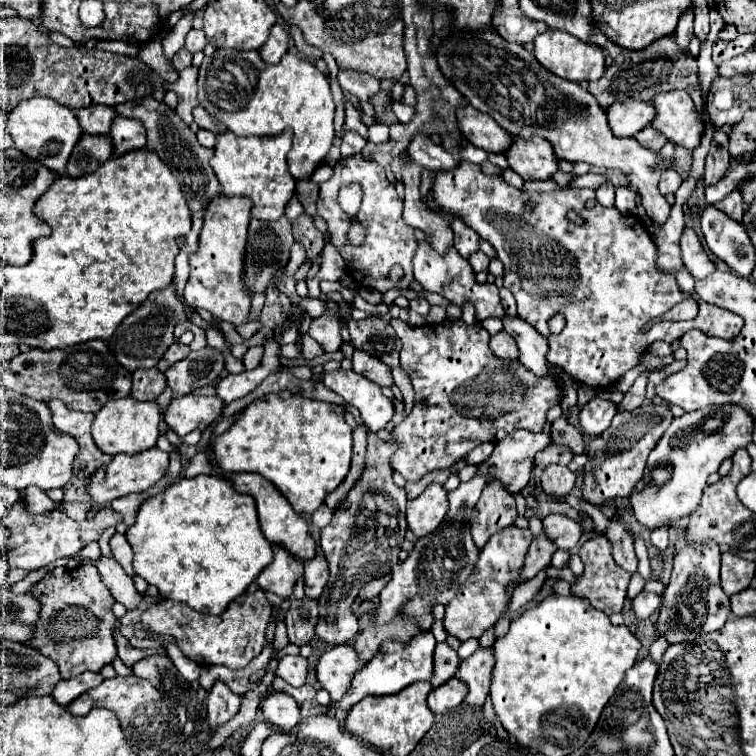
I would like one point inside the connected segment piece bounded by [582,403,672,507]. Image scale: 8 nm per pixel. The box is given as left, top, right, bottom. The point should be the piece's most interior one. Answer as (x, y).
(616, 459)

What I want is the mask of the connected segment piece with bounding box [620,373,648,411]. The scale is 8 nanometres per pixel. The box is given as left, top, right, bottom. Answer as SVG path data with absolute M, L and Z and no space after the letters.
M642 373L634 381L634 385L630 387L630 391L624 395L624 401L622 401L620 409L626 409L626 411L638 409L646 401L646 385L648 385L648 373Z

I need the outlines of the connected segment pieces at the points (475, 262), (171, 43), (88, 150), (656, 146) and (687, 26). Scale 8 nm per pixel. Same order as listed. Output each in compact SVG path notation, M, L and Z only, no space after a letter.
M476 251L476 253L472 253L472 257L470 257L470 265L472 265L474 273L488 271L488 263L490 263L490 257L486 257L482 251Z
M186 15L186 17L180 17L180 21L172 27L172 31L164 37L162 41L162 47L164 47L164 57L166 59L172 59L184 45L184 37L186 33L192 29L192 19L194 15Z
M84 133L72 149L66 173L70 177L82 177L96 171L106 159L112 157L112 139L108 135L88 135Z
M644 127L640 133L634 135L634 139L636 139L642 147L646 147L646 149L650 149L650 151L660 151L660 149L668 143L668 139L666 139L664 135L660 135L660 131L656 131L656 129L652 129L652 127Z
M690 7L690 9L686 9L684 17L680 17L678 29L676 29L676 43L678 43L680 47L684 47L684 49L688 47L688 43L690 43L690 39L692 39L692 35L694 35L692 23L694 23L694 13L692 13L692 7Z

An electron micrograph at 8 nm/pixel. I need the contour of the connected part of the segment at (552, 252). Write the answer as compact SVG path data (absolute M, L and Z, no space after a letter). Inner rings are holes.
M462 161L452 173L434 173L432 191L442 211L462 217L482 239L486 239L496 249L500 261L504 263L504 287L512 291L518 303L518 317L548 339L548 361L572 375L578 383L590 387L606 387L606 383L616 383L628 369L638 365L642 353L658 339L672 343L690 329L700 329L706 335L732 339L744 327L744 319L740 315L716 305L708 305L696 297L696 293L680 291L672 275L660 273L656 265L656 245L646 233L642 221L638 217L620 213L616 207L602 207L596 201L596 193L592 189L524 193L506 185L498 175L484 175L480 165ZM526 203L532 207L524 211ZM568 211L576 211L584 223L574 225L568 219ZM686 297L694 297L698 301L698 317L692 321L666 321L664 313ZM550 311L562 313L566 319L566 327L560 335L552 335L548 331L548 319L552 315ZM646 323L652 323L652 327L646 329Z

